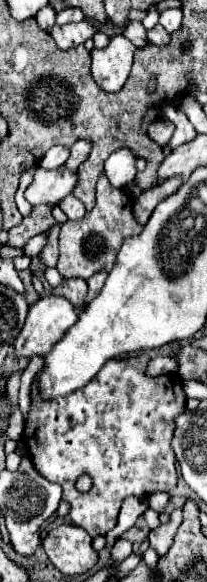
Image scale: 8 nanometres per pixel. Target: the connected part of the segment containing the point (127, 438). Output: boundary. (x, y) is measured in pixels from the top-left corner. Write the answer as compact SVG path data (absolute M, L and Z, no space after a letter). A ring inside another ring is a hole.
M147 355L123 357L117 361L107 361L89 385L59 397L57 401L31 401L29 419L25 423L23 443L31 455L35 469L53 483L63 487L63 499L71 505L71 521L83 527L91 537L107 535L117 523L121 501L127 495L147 497L155 491L171 491L177 485L175 453L171 449L173 417L185 411L183 383L177 373L147 377L145 367L149 363ZM79 475L89 475L93 487L89 493L79 493L75 481Z

